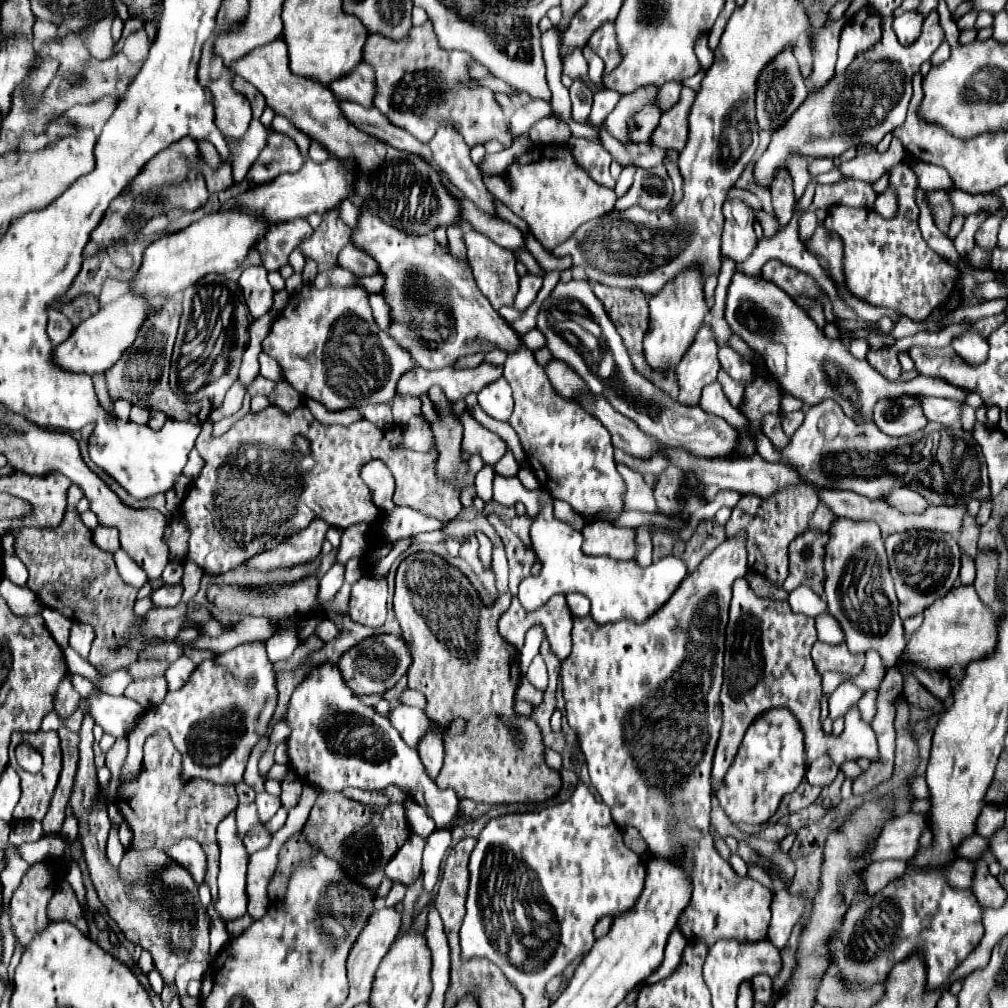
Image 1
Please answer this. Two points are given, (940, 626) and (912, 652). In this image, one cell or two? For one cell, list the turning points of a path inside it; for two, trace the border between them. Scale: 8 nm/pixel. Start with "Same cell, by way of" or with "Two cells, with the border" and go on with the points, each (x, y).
Same cell, by way of (928, 640)

